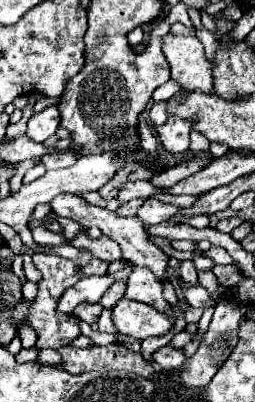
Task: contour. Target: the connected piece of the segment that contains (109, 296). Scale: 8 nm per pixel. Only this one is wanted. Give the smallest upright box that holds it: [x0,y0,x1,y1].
[101,279,125,309]

